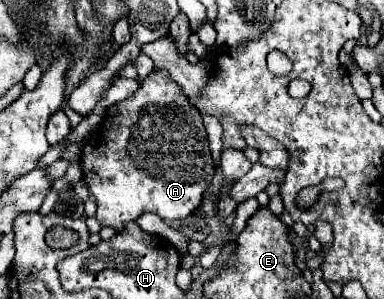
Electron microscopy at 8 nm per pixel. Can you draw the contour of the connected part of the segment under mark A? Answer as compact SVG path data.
M154 70L138 82L140 88L132 96L106 110L102 124L88 134L80 150L82 182L96 198L96 218L102 226L112 226L114 230L122 230L126 222L136 220L146 212L154 212L166 222L188 218L200 206L200 196L210 186L214 176L214 162L210 156L202 114L196 106L192 106L184 90L170 78L168 70Z

